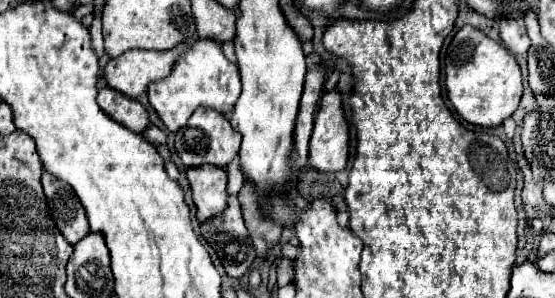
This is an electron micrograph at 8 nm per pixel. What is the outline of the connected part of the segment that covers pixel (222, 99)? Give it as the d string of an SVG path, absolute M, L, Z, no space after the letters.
M198 38L194 44L190 44L188 50L178 56L176 64L172 66L172 72L166 78L156 80L148 86L148 102L170 132L182 128L198 106L206 106L222 114L230 112L238 100L238 94L240 72L236 64L226 60L220 44L212 38Z

